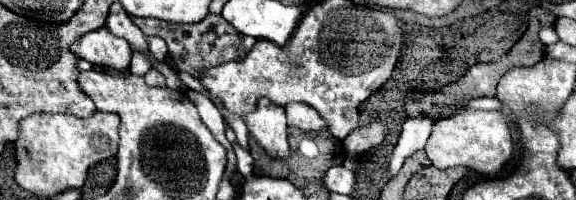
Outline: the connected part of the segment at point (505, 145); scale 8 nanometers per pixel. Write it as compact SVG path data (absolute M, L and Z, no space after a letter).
M459 112L449 118L441 118L433 124L433 132L427 140L425 152L435 168L453 168L467 166L485 176L493 176L501 170L501 166L511 160L515 150L515 132L509 122L513 122L511 114L503 112Z

